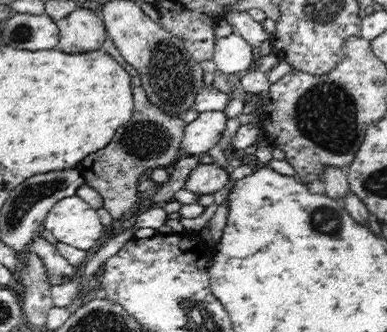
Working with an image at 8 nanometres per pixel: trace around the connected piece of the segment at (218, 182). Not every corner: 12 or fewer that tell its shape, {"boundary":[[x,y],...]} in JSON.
{"boundary":[[200,163],[183,188],[214,194],[228,184],[218,164]]}

